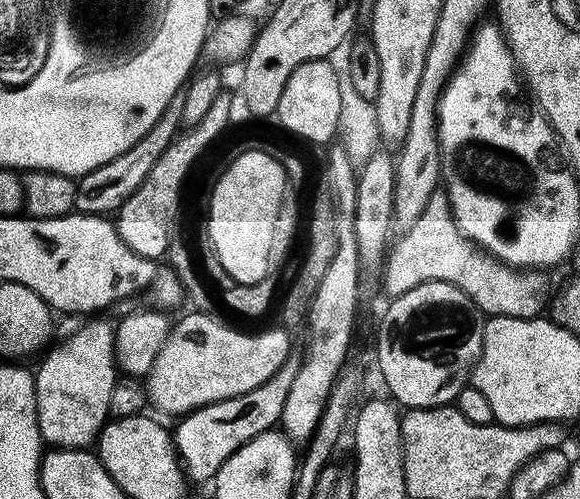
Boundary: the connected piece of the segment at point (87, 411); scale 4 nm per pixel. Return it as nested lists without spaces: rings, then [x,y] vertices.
[[[76,318],[72,322],[75,324],[60,339],[58,336],[38,360],[39,371],[34,377],[39,432],[44,444],[52,448],[90,448],[111,415],[109,396],[117,378],[115,333],[112,324],[103,319]]]

